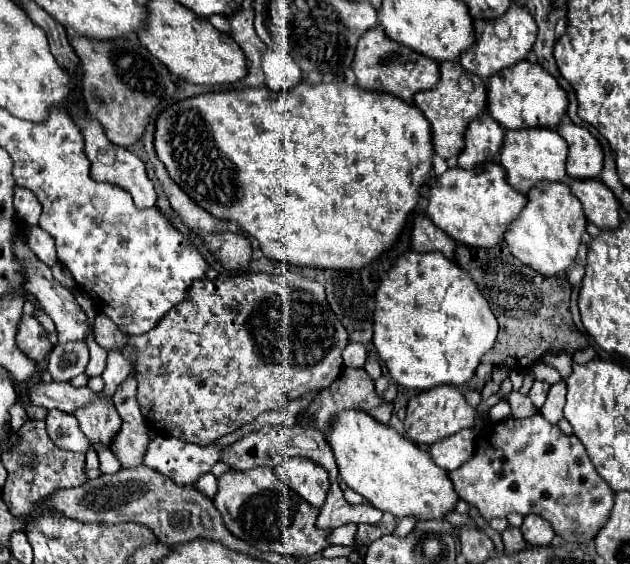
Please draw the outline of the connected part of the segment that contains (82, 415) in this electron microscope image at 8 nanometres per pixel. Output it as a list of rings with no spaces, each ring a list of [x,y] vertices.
[[[96,401],[76,411],[76,419],[80,421],[80,429],[88,437],[90,445],[102,445],[106,449],[110,449],[114,437],[122,427],[122,419],[116,413],[112,401]]]

